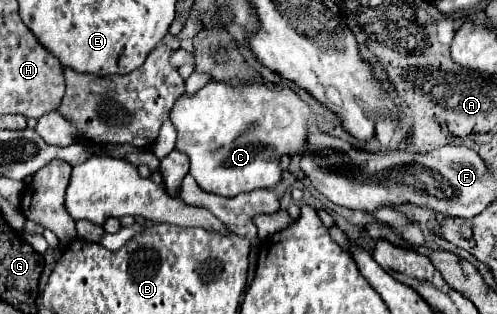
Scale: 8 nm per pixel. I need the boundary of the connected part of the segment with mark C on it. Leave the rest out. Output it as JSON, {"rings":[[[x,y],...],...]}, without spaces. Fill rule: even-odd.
{"rings":[[[210,81],[196,95],[182,95],[170,111],[172,123],[178,129],[176,151],[190,159],[190,175],[196,179],[198,187],[222,197],[236,197],[252,189],[272,189],[282,179],[280,157],[290,153],[304,153],[306,137],[310,127],[326,123],[324,115],[314,113],[298,93],[284,85],[268,87],[264,83],[234,85],[232,81]]]}

